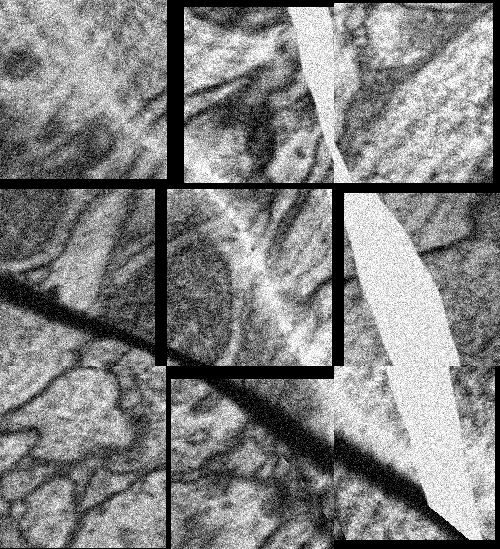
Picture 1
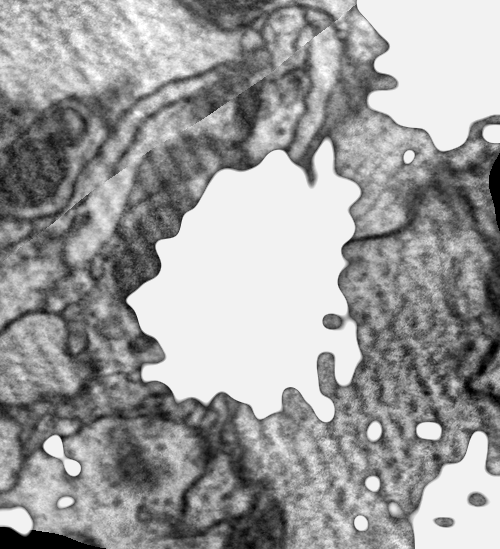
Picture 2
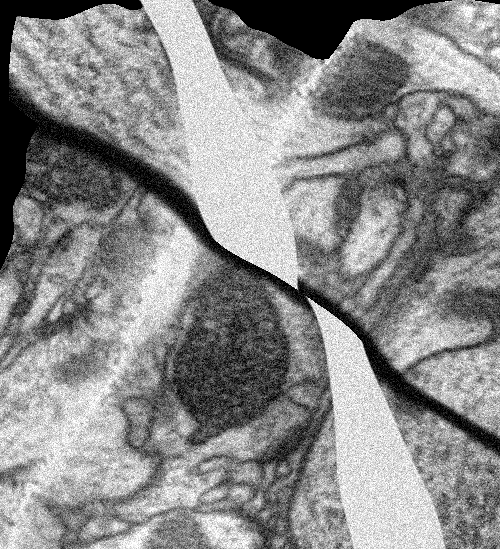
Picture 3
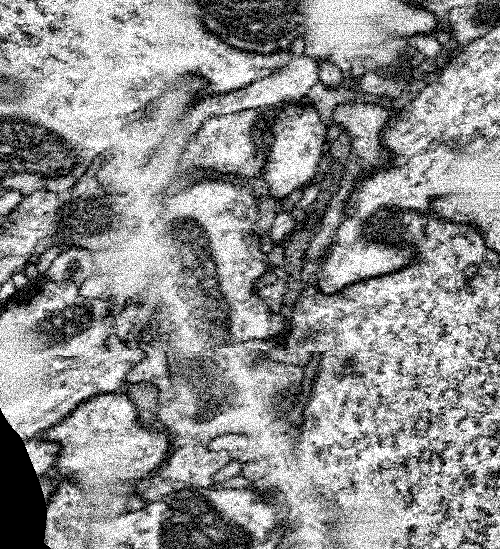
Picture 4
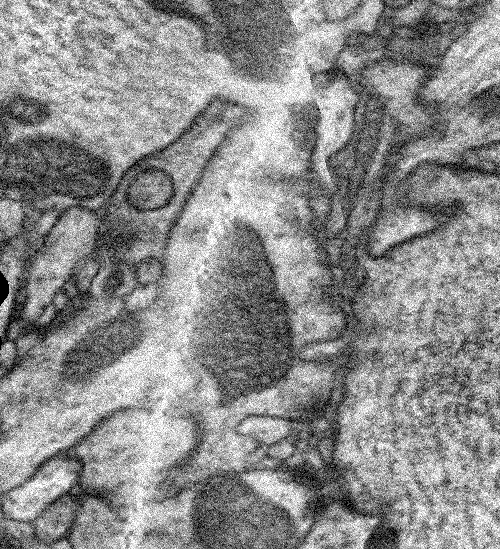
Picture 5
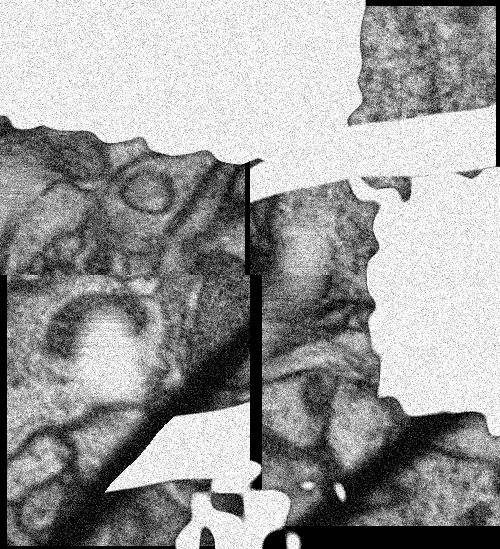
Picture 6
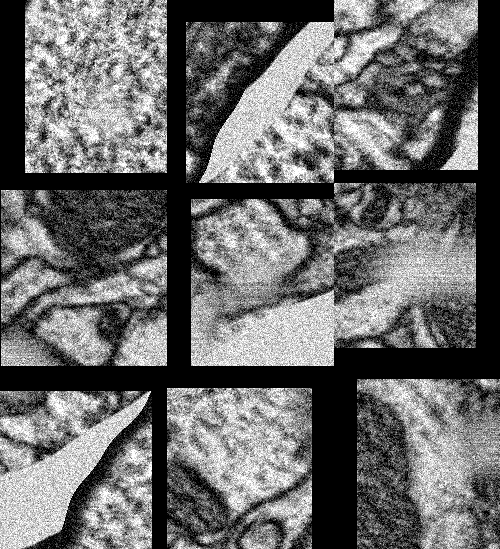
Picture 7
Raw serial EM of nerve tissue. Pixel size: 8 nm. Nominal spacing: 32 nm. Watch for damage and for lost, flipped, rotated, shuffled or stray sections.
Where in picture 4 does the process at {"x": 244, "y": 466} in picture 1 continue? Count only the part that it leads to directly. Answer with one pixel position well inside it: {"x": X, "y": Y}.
{"x": 255, "y": 471}

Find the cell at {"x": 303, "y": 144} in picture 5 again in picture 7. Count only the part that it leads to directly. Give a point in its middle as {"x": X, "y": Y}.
{"x": 86, "y": 335}

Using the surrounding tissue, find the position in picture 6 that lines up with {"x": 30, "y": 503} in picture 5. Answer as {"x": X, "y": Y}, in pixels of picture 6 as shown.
{"x": 16, "y": 485}

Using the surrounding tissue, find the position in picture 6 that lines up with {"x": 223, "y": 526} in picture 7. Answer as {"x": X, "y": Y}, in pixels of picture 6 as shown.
{"x": 105, "y": 175}

